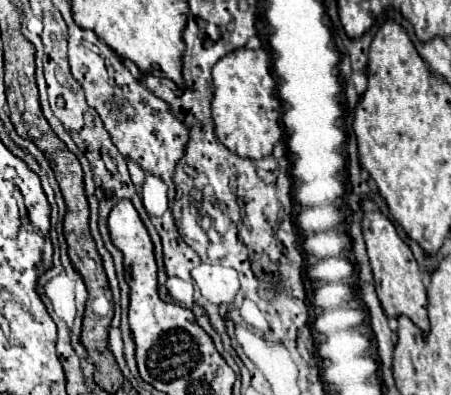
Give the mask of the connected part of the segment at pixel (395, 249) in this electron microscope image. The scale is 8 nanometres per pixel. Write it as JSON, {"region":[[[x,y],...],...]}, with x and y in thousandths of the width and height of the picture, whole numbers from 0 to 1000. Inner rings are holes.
{"region":[[[809,537],[805,552],[805,597],[814,618],[814,643],[823,658],[836,749],[858,805],[902,800],[920,825],[933,830],[938,851],[951,846],[947,810],[947,739],[933,714],[933,684],[907,633],[907,623],[885,603],[876,572],[845,537]]]}

